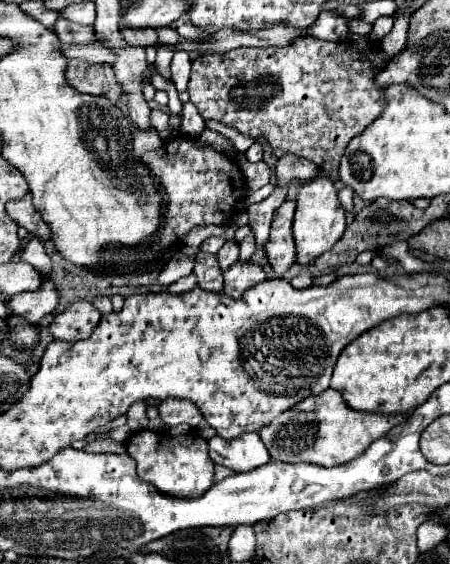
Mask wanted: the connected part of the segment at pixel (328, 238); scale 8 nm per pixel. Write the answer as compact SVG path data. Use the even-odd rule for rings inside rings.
M317 177L313 181L307 181L301 185L297 193L297 211L293 221L293 237L295 237L295 263L301 267L311 265L319 255L333 249L333 245L343 237L343 231L347 227L345 211L337 199L337 189L329 179Z

